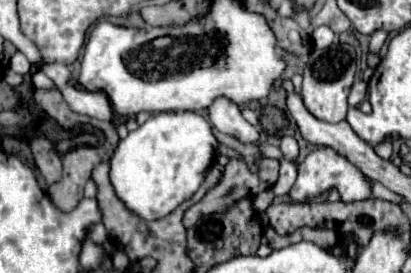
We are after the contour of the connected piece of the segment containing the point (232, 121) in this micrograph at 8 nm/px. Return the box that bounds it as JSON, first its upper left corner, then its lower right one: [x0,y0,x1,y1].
[210,99,260,143]

